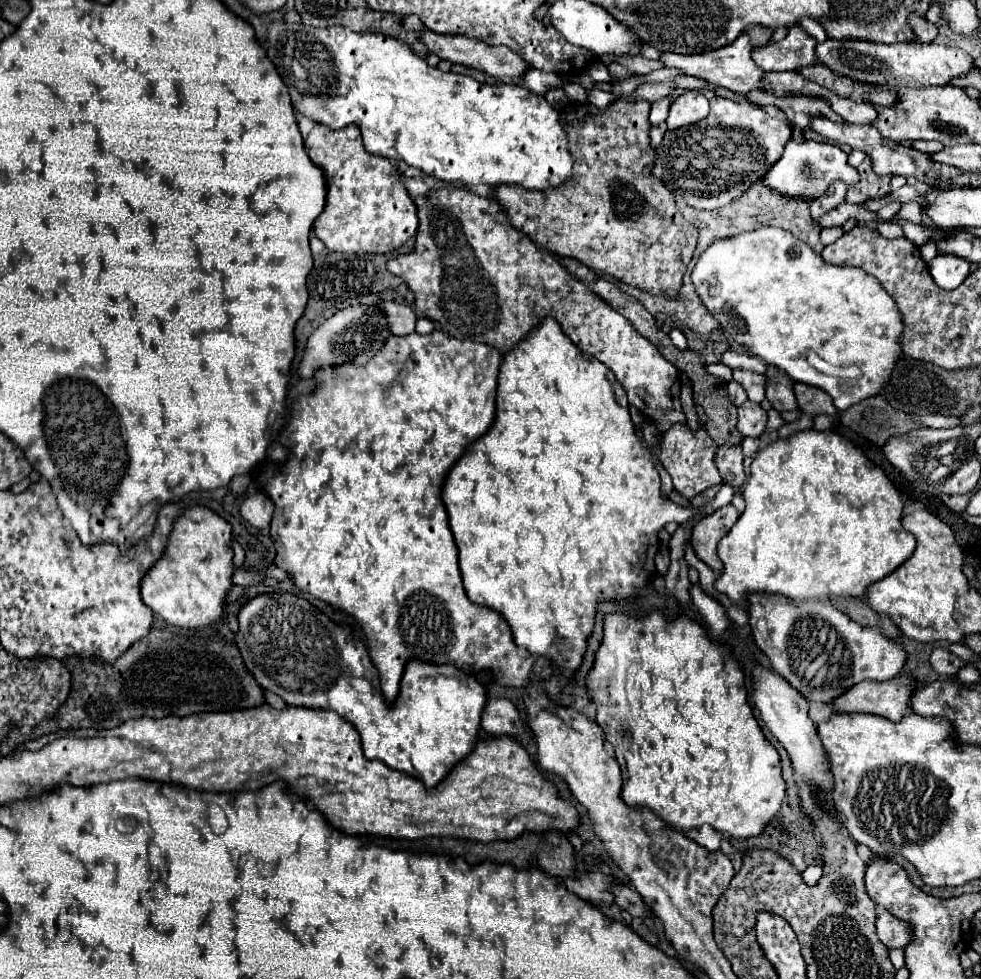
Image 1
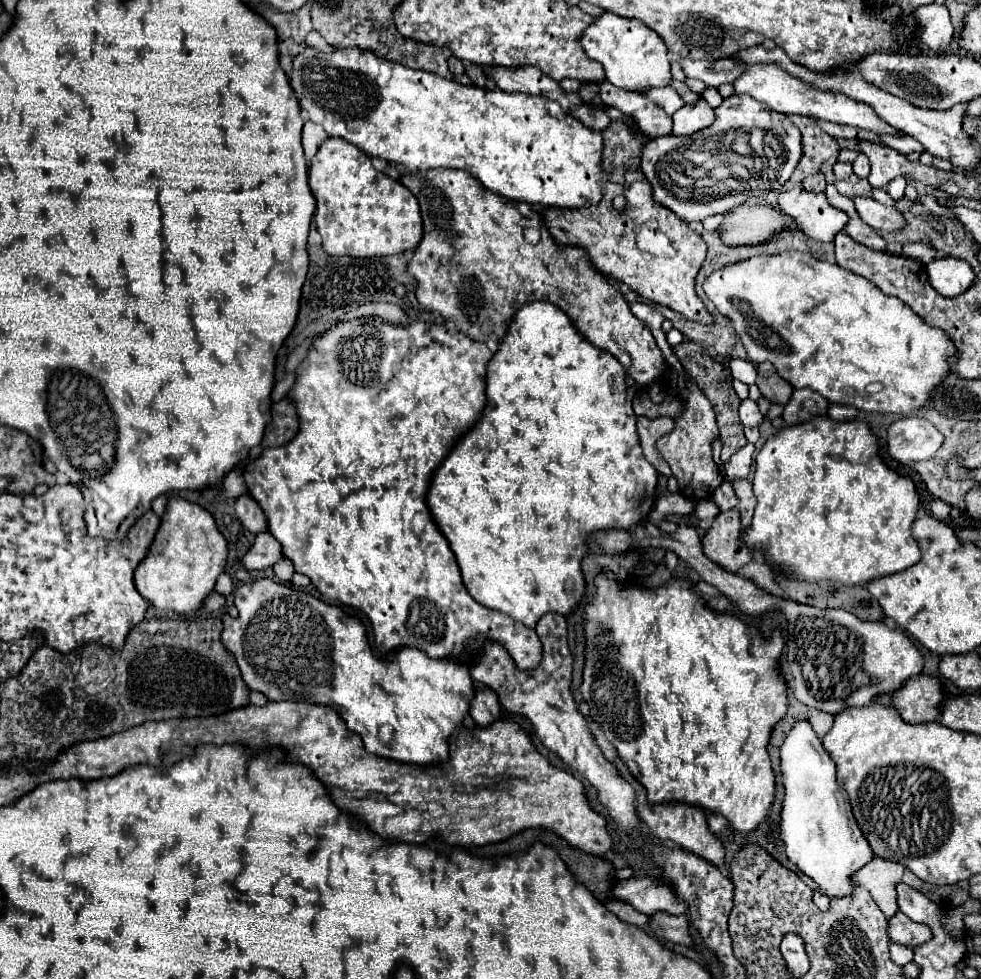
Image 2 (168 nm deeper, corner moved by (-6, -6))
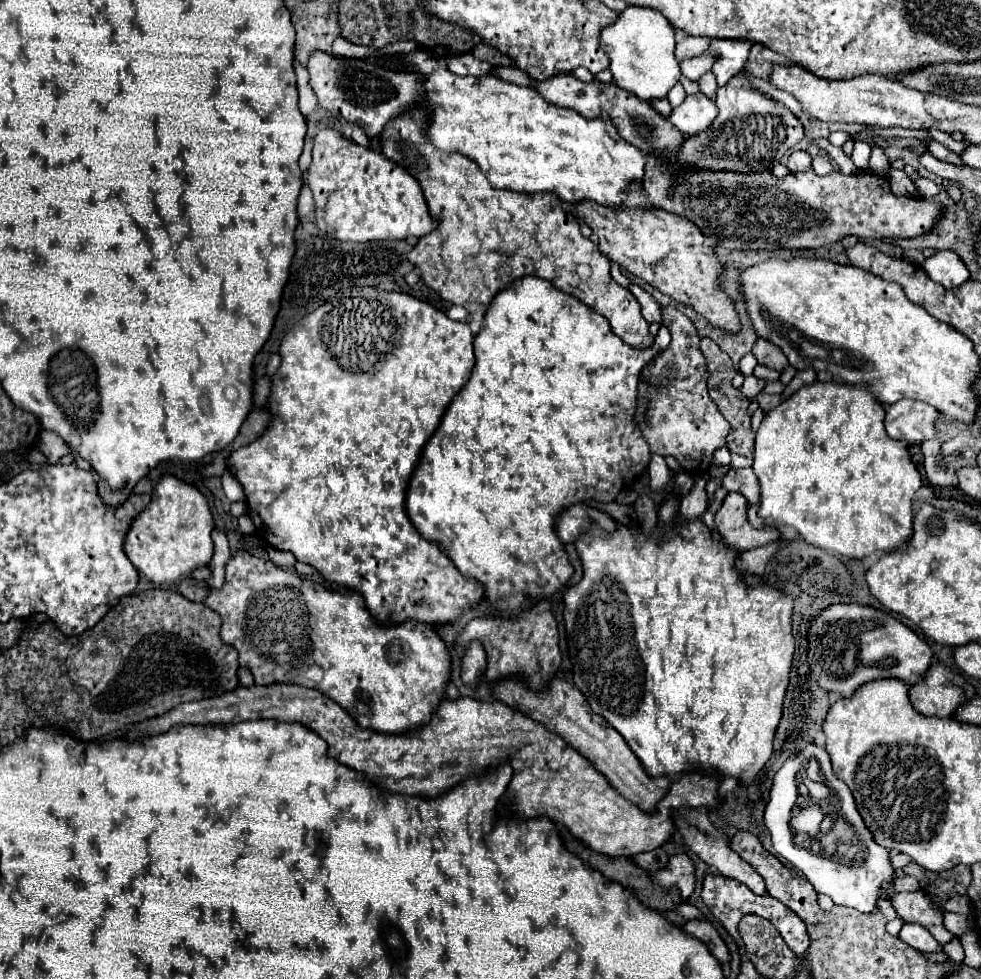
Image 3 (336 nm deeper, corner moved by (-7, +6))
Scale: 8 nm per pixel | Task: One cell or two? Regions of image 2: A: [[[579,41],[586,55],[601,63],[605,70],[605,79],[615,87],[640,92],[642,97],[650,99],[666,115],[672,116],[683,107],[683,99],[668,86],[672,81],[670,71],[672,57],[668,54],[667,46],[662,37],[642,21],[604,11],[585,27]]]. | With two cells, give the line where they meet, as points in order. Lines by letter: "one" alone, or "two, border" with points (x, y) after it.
A: two, border (667, 86), (647, 87), (640, 92)

